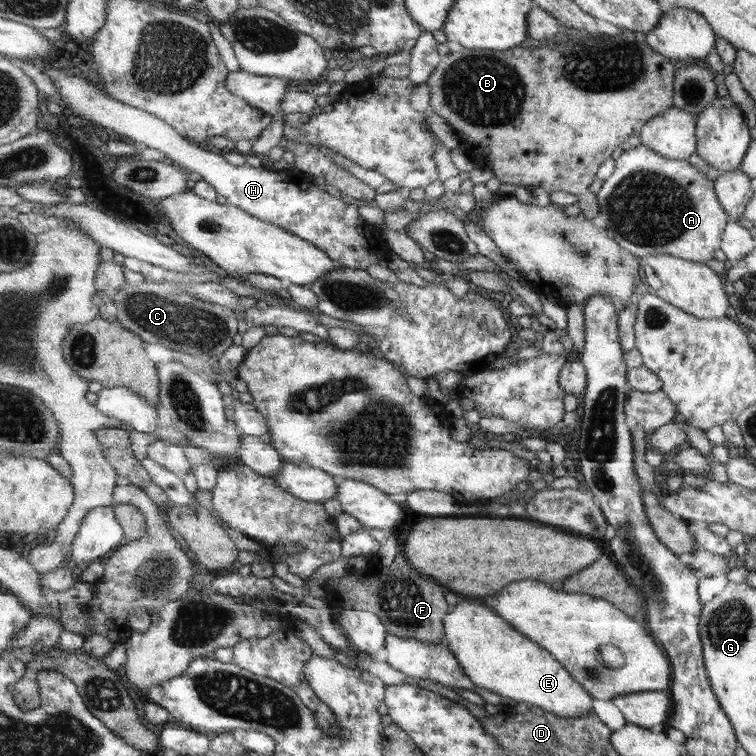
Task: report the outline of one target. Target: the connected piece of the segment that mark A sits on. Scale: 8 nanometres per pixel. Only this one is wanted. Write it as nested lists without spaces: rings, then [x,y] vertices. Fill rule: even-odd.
[[[641,144],[624,151],[616,160],[614,173],[599,190],[599,219],[625,250],[639,258],[669,254],[690,262],[706,263],[713,260],[715,250],[721,248],[723,233],[731,220],[717,197],[714,182],[688,160],[665,158]]]

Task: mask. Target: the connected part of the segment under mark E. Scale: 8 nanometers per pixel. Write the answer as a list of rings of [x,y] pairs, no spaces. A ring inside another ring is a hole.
[[[465,600],[463,604],[449,611],[443,622],[446,630],[445,644],[455,653],[467,676],[478,687],[494,692],[503,699],[526,702],[528,706],[538,706],[563,718],[583,718],[592,712],[594,696],[573,678],[563,663],[537,642],[519,633],[511,623],[499,617],[489,606],[483,606],[475,600]]]

